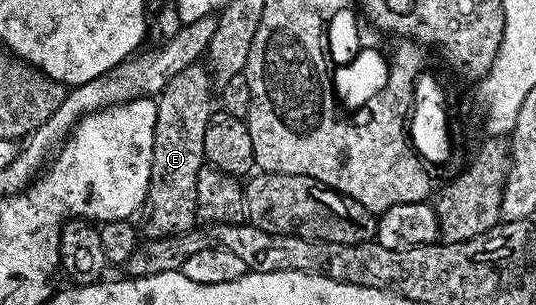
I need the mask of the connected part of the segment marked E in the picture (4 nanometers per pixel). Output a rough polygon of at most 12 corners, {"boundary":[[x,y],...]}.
{"boundary":[[203,64],[157,96],[144,239],[197,225],[213,113]]}

